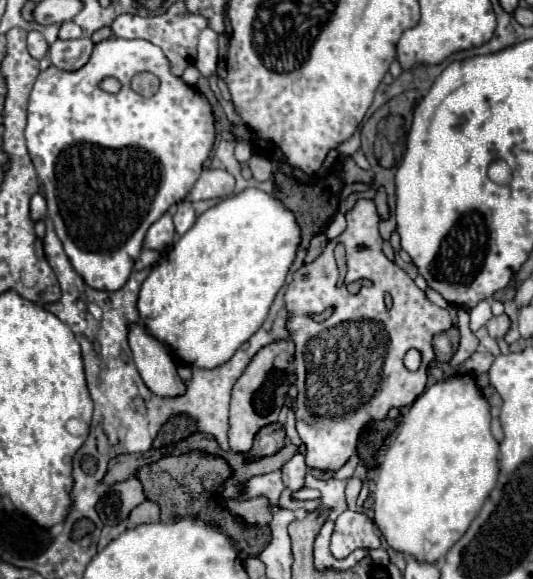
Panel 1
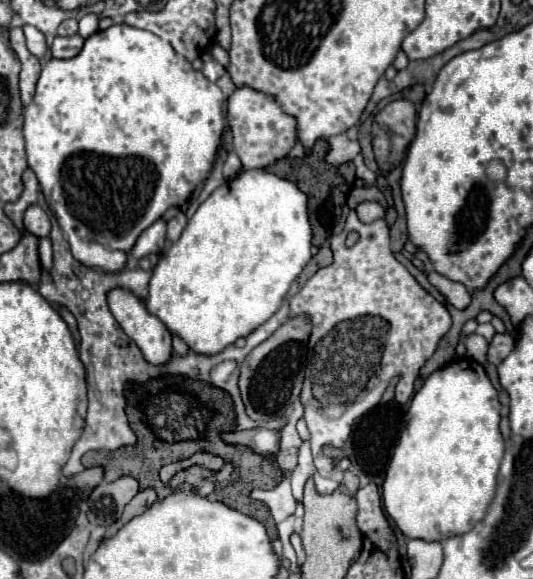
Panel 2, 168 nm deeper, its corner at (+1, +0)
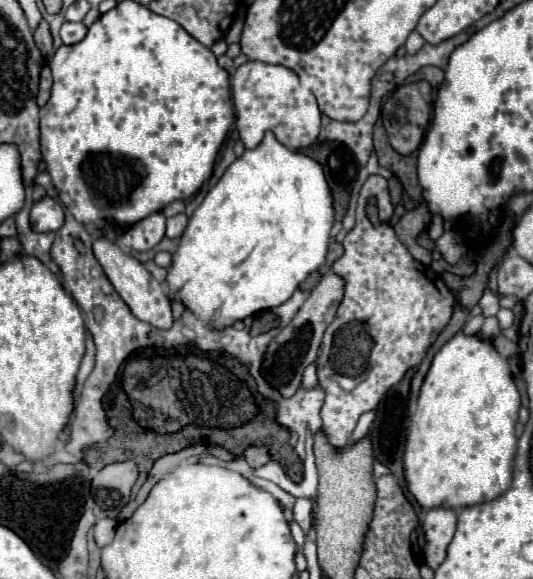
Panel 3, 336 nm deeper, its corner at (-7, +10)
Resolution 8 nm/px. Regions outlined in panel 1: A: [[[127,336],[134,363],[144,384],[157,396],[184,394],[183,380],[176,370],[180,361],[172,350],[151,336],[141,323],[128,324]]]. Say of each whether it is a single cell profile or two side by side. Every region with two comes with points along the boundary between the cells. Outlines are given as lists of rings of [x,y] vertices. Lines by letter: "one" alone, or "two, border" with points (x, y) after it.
A: one

